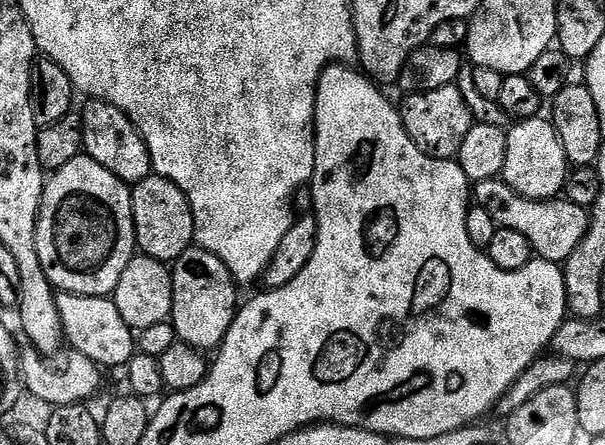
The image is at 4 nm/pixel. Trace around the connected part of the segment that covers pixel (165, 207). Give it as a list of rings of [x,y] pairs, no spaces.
[[[148,175],[143,181],[132,184],[133,224],[137,238],[137,251],[147,257],[155,257],[160,263],[174,264],[178,257],[195,243],[195,221],[191,205],[171,181],[161,175]]]

